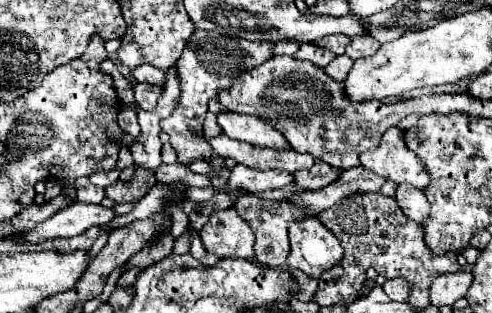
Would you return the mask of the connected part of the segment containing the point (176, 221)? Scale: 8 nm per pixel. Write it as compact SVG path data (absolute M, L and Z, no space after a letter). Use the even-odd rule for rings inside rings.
M176 205L169 206L168 210L173 216L173 224L170 234L177 239L186 231L187 226L189 226L189 218L183 210Z

